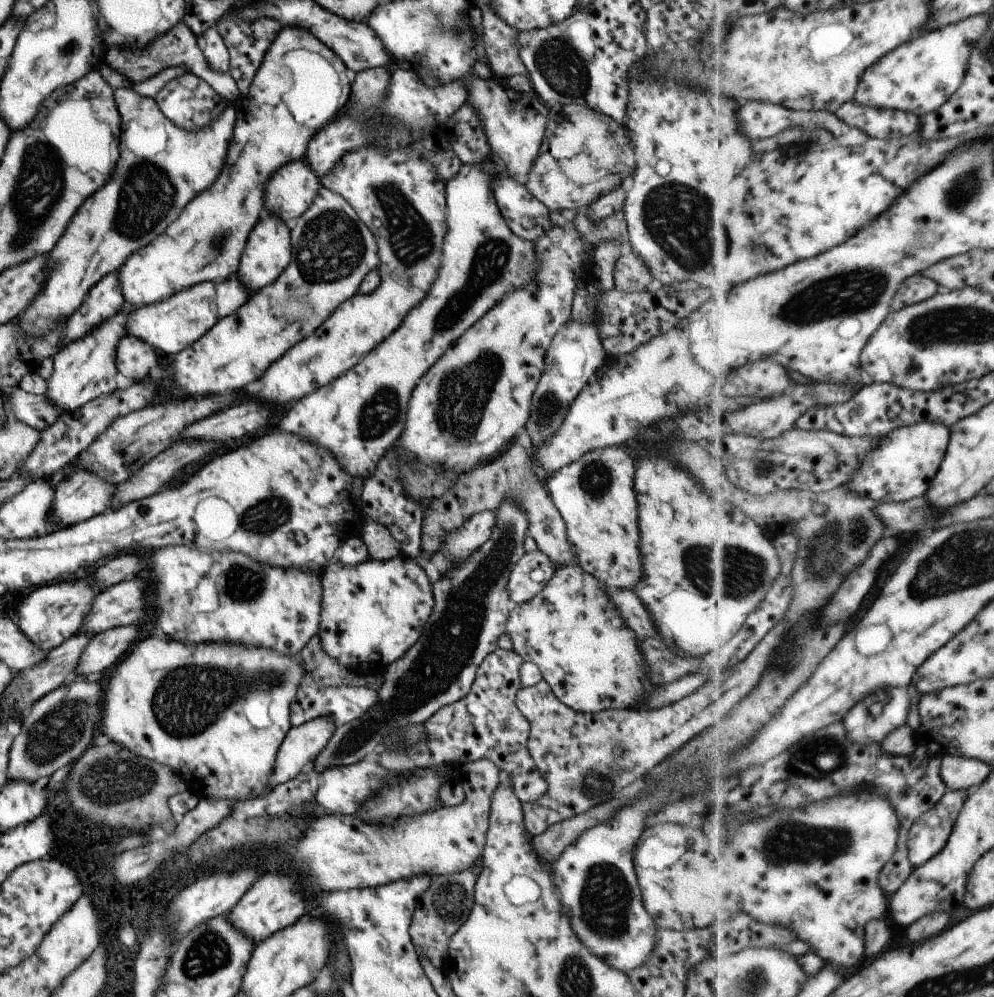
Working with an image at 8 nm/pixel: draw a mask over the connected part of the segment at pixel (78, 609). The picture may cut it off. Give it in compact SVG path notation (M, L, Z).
M76 580L76 582L57 582L53 585L36 587L28 597L21 602L20 610L16 617L16 623L20 630L34 642L40 650L52 650L64 644L72 635L80 632L80 626L84 624L84 618L98 596L98 588L90 584L88 580Z

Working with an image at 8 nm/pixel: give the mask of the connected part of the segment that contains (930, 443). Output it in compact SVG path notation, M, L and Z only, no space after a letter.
M922 422L892 432L888 440L884 440L876 452L862 462L862 468L854 478L850 478L848 490L880 503L908 502L912 498L926 496L948 454L950 436L952 428L942 422Z

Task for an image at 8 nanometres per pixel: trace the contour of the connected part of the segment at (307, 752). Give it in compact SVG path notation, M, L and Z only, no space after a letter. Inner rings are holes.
M316 718L292 727L278 749L274 772L268 778L270 788L294 780L305 768L310 767L336 730L338 728L330 718Z

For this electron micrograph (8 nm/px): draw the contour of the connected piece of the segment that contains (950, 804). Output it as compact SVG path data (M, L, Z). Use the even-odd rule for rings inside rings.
M949 790L936 808L912 826L910 860L916 869L936 858L950 842L956 822L970 796L970 790Z

